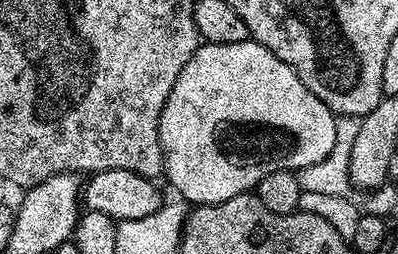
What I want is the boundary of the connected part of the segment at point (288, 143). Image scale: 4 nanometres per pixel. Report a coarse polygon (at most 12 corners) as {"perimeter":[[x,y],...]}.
{"perimeter":[[202,43],[158,120],[195,206],[334,150],[272,51]]}

